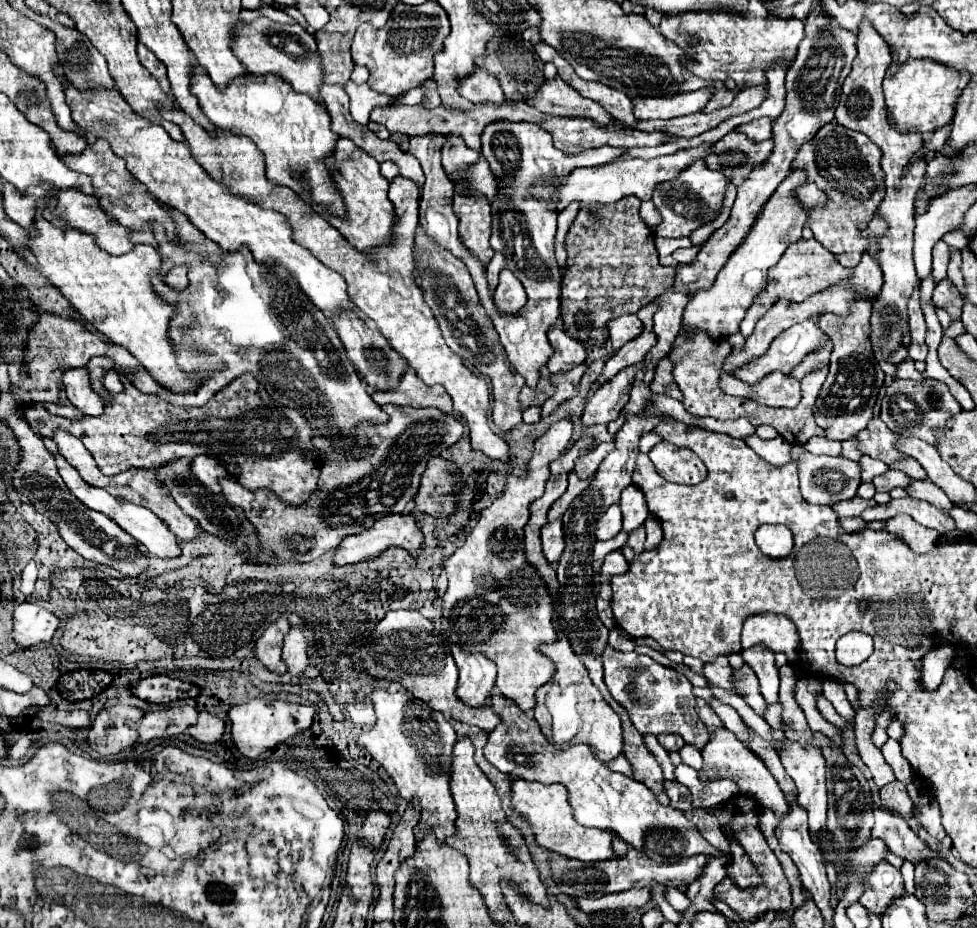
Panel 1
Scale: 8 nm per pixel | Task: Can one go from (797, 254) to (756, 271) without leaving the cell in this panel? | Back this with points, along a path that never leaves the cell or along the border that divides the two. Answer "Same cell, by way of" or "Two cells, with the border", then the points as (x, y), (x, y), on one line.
Two cells, with the border (756, 299), (759, 298), (760, 293), (767, 287), (767, 274), (770, 267), (778, 264), (782, 255), (788, 250), (788, 247), (803, 239)

